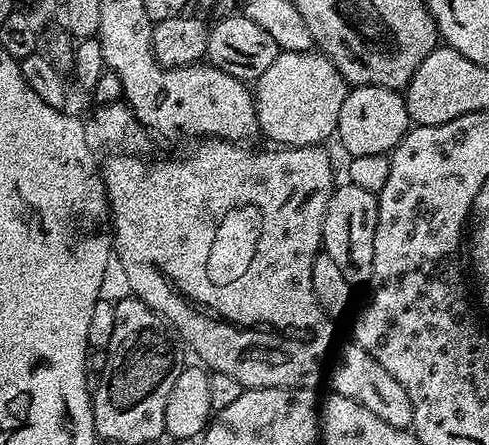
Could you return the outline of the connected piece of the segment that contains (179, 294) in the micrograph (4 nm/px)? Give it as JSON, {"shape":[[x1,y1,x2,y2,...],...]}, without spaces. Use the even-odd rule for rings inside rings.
{"shape":[[204,138,196,141,195,146,184,158,167,158,164,162,146,162,143,158,134,158,131,154,119,154,116,158,111,158,101,166,103,183,107,189,107,205,111,207,111,229,113,231,113,254,117,259,117,266,123,269,123,274,127,277,127,286,134,297,139,298,153,312,157,312,164,318,172,331,175,330,187,341,187,346,196,354,198,361,202,363,208,371,225,372,225,376,233,376,245,388,258,388,260,386,282,386,284,388,326,388,332,394,340,394,373,412,373,416,381,416,385,424,393,424,393,428,408,429,413,420,413,404,409,400,409,392,401,388,396,378,365,348,358,346,354,340,347,342,339,338,335,331,336,323,327,317,326,312,317,304,317,296,313,292,313,260,321,253,323,244,323,221,329,208,331,194,335,191,337,179,331,171,331,158,323,151,322,145,317,146,293,146,290,148,267,148,271,150,250,150,250,145,238,142,227,142,224,138],[235,198,273,198,275,202,275,218,279,218,279,226,273,230,269,226,267,236,257,236,253,252,247,258,241,260,234,252,224,254,222,259,215,256,214,246,217,241,219,225,225,220,225,216,230,213,239,212,239,202],[225,264,239,270,215,270,219,265]]}

